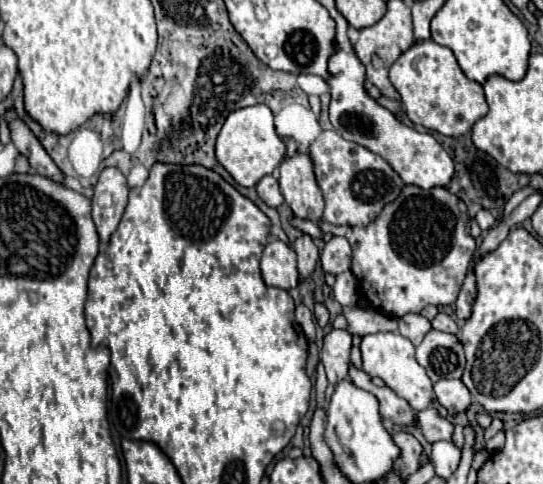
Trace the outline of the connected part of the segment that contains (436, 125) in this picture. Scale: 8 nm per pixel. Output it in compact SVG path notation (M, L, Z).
M433 40L415 42L407 52L403 52L391 66L389 78L401 94L409 120L443 136L461 136L471 132L473 124L489 110L481 84L469 80L461 72L453 52Z

